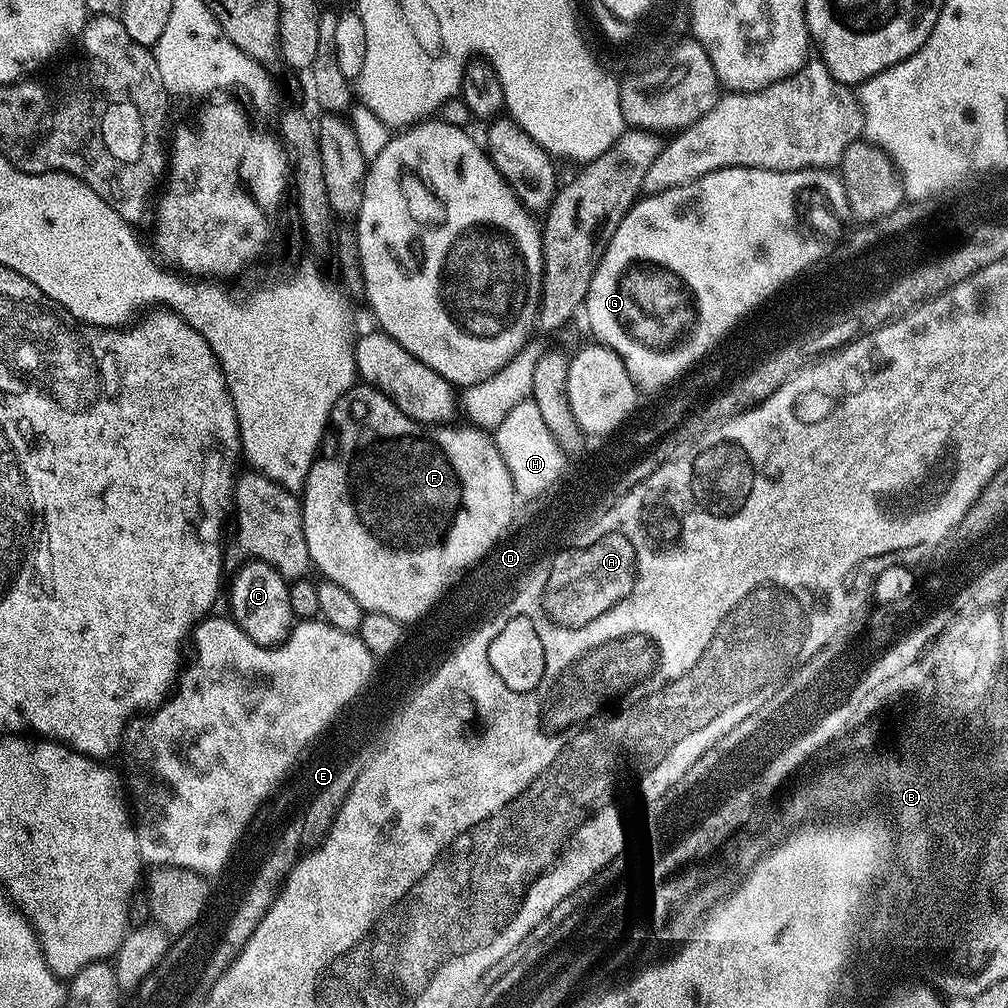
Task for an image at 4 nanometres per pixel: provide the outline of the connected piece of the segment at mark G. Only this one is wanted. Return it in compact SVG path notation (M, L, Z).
M720 168L686 186L678 186L665 192L653 192L637 199L626 218L622 218L618 230L614 230L614 238L610 238L610 246L598 262L598 270L594 270L594 278L590 282L590 290L584 300L582 312L583 315L588 315L587 331L616 348L619 357L625 357L632 376L636 376L638 386L653 388L659 386L660 380L675 378L676 372L681 372L685 365L700 356L702 348L711 339L716 339L718 333L724 332L736 321L736 316L753 309L757 305L756 300L762 302L762 298L768 296L768 292L772 292L772 288L776 288L780 280L788 280L788 276L795 274L796 268L804 268L808 260L816 260L816 256L820 256L820 248L800 240L794 227L796 218L790 218L790 204L802 193L800 184L802 180L797 175L769 174L764 168Z

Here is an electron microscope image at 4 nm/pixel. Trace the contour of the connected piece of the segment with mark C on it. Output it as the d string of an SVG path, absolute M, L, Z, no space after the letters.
M260 560L244 562L241 565L232 580L231 619L236 621L255 644L260 644L263 648L274 648L284 642L294 627L288 593L289 581Z

